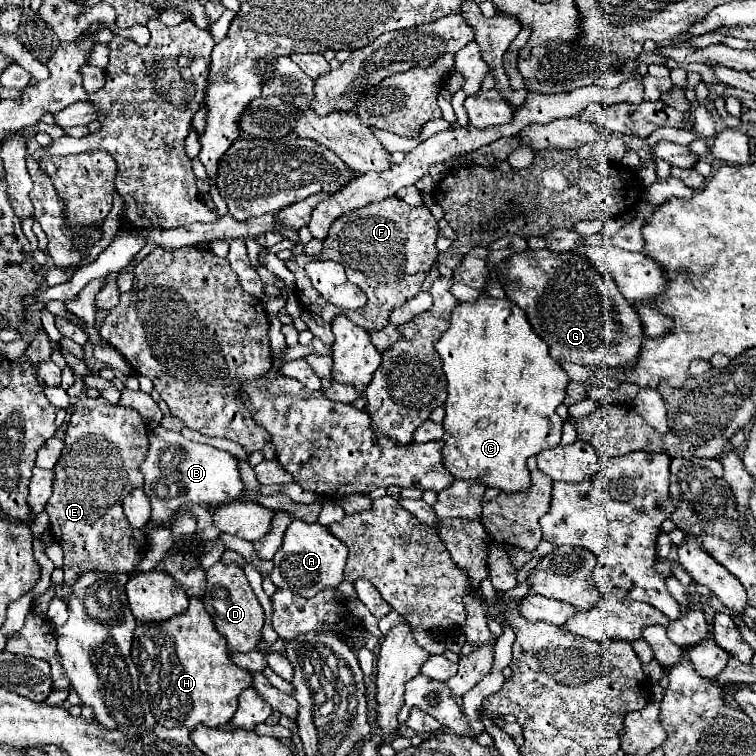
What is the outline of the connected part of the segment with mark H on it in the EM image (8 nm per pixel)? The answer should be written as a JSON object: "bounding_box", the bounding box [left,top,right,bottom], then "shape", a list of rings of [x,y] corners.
{"bounding_box":[131,597,253,731],"shape":[[[197,597],[190,598],[187,611],[177,617],[159,623],[139,623],[135,629],[131,655],[133,663],[139,669],[139,687],[145,695],[145,701],[149,703],[155,721],[163,727],[183,725],[189,731],[193,731],[201,723],[207,727],[225,727],[237,711],[239,693],[253,683],[249,671],[237,667],[229,659],[225,637],[215,629],[211,617],[205,613],[203,601]]]}

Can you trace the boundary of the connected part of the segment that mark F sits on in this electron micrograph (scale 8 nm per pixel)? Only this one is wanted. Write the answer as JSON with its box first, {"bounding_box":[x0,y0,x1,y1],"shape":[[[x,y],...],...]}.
{"bounding_box":[285,197,439,331],"shape":[[[397,197],[383,199],[381,203],[371,203],[363,209],[349,211],[343,217],[335,219],[329,227],[329,235],[323,241],[323,251],[313,257],[301,255],[293,261],[285,261],[287,269],[297,279],[297,295],[305,311],[321,315],[329,321],[329,309],[325,311],[321,299],[317,299],[315,291],[311,291],[311,281],[305,275],[305,263],[317,259],[331,259],[343,265],[361,267],[361,277],[371,277],[371,287],[365,287],[363,293],[367,295],[367,305],[361,311],[339,311],[331,307],[331,317],[345,313],[353,323],[359,323],[367,331],[379,331],[387,325],[387,319],[395,307],[405,305],[421,291],[421,283],[425,281],[431,265],[435,263],[439,251],[435,249],[439,227],[435,217],[431,215],[429,207],[411,207]]]}

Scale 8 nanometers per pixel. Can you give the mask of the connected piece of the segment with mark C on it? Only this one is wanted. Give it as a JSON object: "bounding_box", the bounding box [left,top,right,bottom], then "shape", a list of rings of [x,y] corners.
{"bounding_box":[435,291,569,495],"shape":[[[487,291],[475,303],[459,303],[453,309],[451,327],[437,341],[435,349],[441,355],[449,383],[441,463],[445,463],[455,479],[473,479],[485,487],[501,489],[507,495],[525,491],[531,485],[527,459],[561,441],[563,419],[557,415],[557,407],[563,403],[569,383],[565,369],[549,357],[547,343],[537,339],[535,331],[531,331],[525,313],[513,301],[493,299]]]}

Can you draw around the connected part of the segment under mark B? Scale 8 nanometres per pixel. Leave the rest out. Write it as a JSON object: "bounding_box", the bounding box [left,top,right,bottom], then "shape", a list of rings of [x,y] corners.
{"bounding_box":[141,427,245,523],"shape":[[[155,427],[149,433],[149,451],[145,463],[141,463],[143,489],[151,501],[151,519],[165,523],[173,511],[179,511],[185,503],[197,505],[221,505],[235,499],[245,487],[239,479],[237,459],[211,445],[193,443],[181,433]]]}

